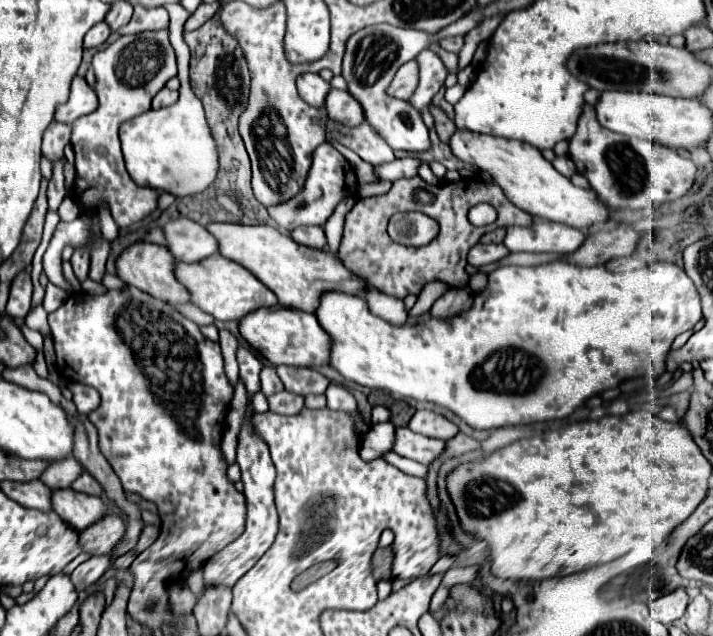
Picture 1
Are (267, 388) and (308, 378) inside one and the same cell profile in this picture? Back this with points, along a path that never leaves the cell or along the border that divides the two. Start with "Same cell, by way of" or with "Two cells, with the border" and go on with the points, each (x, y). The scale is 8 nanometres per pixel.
Two cells, with the border (276, 367), (277, 374), (279, 375), (281, 382), (283, 382), (284, 384), (284, 389)

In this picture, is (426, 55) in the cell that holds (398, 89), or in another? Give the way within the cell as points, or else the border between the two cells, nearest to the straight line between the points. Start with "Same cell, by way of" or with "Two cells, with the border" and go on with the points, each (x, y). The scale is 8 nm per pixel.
Two cells, with the border (408, 100), (412, 96), (412, 93), (415, 92), (416, 85), (418, 85), (419, 63), (416, 63), (416, 59)

